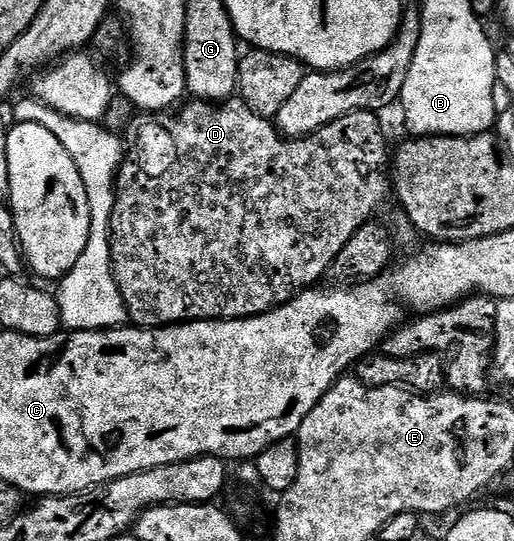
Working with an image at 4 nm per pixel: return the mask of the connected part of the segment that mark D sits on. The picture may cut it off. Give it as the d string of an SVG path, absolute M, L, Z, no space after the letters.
M194 99L190 103L183 104L173 115L151 116L147 120L150 122L139 131L134 150L131 153L129 150L118 171L118 184L114 190L116 203L110 216L110 262L116 287L126 304L127 318L139 329L160 329L163 325L180 325L184 321L235 321L277 309L302 290L317 286L321 282L318 280L327 276L330 264L336 255L340 255L348 239L352 239L352 235L375 216L374 212L381 207L386 193L388 197L386 133L382 130L382 117L377 112L356 110L307 137L289 140L279 134L271 118L256 115L256 111L249 109L241 99L221 103Z

